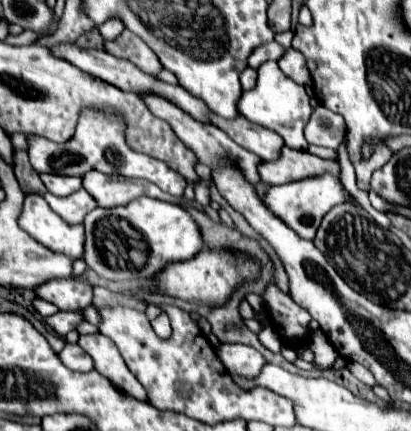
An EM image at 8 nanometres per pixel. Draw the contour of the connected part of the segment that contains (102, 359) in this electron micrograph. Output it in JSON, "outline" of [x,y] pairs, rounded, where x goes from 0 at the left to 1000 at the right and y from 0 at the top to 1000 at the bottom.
{"outline":[[[248,773],[195,777],[190,800],[229,833],[229,852],[253,875],[273,879],[273,889],[282,889],[302,907],[316,907],[316,916],[331,916],[331,926],[355,930],[355,907],[345,889],[336,889],[336,879],[316,865],[282,796],[273,796],[273,787],[258,787]]]}

